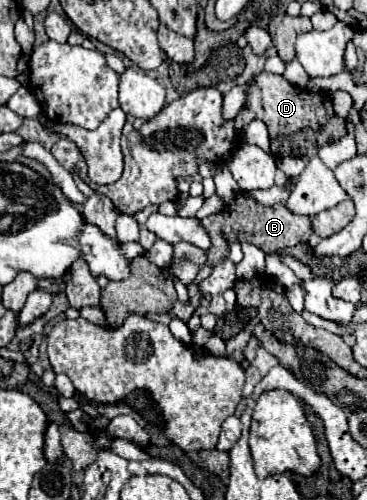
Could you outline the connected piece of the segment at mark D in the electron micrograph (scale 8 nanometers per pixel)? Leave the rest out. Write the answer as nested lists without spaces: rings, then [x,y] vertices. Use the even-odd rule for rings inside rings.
[[[263,71],[251,81],[247,101],[235,117],[235,125],[237,129],[242,130],[251,120],[261,119],[269,127],[271,137],[275,139],[279,135],[293,135],[297,131],[303,131],[305,127],[323,129],[323,125],[333,115],[335,113],[333,113],[331,97],[327,93],[313,93],[313,91],[307,91],[301,87],[293,87],[283,75]],[[313,101],[315,101],[315,105],[313,105]]]

